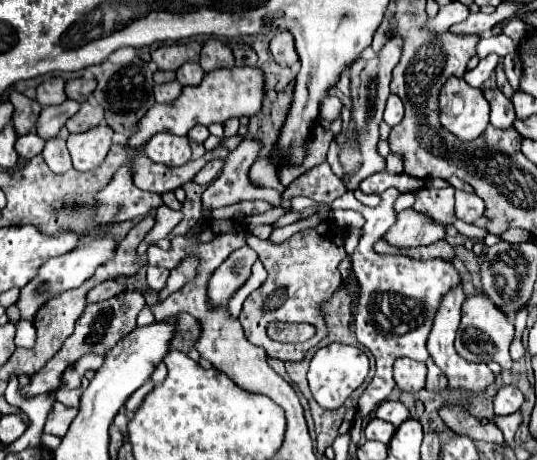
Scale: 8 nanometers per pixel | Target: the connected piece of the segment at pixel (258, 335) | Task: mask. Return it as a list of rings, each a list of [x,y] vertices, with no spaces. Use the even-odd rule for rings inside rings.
[[[214,220],[211,224],[211,229],[215,235],[244,232],[244,236],[248,236],[246,244],[252,250],[256,250],[256,254],[260,256],[260,260],[268,272],[266,282],[246,298],[242,314],[240,314],[240,324],[244,328],[246,338],[252,344],[262,346],[266,350],[266,354],[272,358],[292,360],[292,362],[302,360],[310,348],[314,348],[324,336],[328,336],[328,324],[324,324],[322,306],[342,286],[342,274],[340,274],[338,266],[346,258],[346,250],[344,250],[346,230],[340,228],[336,222],[322,222],[322,224],[324,224],[322,232],[316,226],[306,228],[306,230],[296,232],[288,242],[282,242],[278,246],[268,242],[268,240],[260,240],[260,238],[250,236],[238,222]],[[276,320],[314,324],[318,328],[316,338],[302,342],[302,344],[274,342],[266,334],[266,324],[276,322]]]

